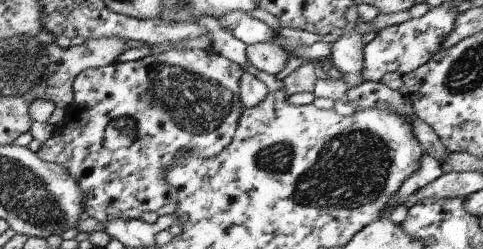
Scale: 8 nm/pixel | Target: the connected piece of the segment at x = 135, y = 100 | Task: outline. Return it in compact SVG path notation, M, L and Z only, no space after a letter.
M176 49L172 52L161 52L150 54L141 59L130 62L111 62L109 65L98 68L87 68L85 71L78 73L72 83L72 100L64 108L65 115L62 118L62 124L55 128L51 136L44 142L41 142L35 155L40 160L53 162L67 170L67 173L76 181L79 191L82 194L80 205L83 208L85 216L93 217L97 221L104 223L105 220L123 218L139 218L141 211L155 211L160 215L169 215L177 207L176 191L163 181L162 171L168 170L168 165L174 162L175 158L191 154L200 158L208 158L216 153L231 141L241 112L243 111L240 102L240 93L238 81L242 76L243 70L232 61L221 57L208 49Z

